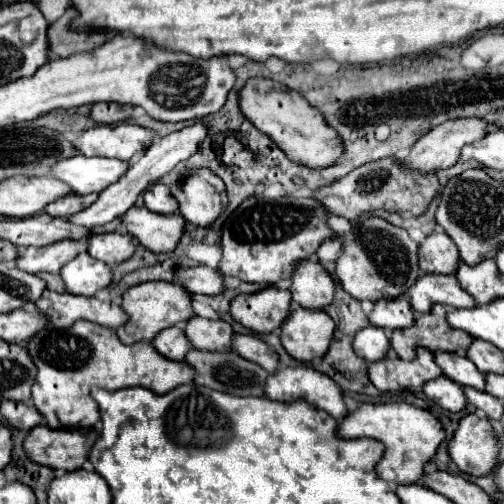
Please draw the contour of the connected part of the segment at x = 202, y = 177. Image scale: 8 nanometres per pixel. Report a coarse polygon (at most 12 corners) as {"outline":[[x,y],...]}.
{"outline":[[206,168],[172,194],[180,214],[202,228],[228,206],[224,182]]}

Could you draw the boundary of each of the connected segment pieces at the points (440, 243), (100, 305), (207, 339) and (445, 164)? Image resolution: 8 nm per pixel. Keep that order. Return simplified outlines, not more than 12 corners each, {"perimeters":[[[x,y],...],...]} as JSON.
{"perimeters":[[[442,230],[420,244],[420,270],[454,274],[456,244]],[[44,290],[36,306],[56,328],[88,320],[120,328],[128,314],[114,302]],[[192,318],[184,328],[194,348],[230,352],[234,330],[224,320]],[[482,118],[448,120],[422,136],[404,158],[432,172],[460,160],[466,144],[492,124]]]}

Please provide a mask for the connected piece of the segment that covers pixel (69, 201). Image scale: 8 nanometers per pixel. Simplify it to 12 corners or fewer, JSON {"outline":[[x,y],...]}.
{"outline":[[70,194],[48,204],[46,214],[66,218],[94,204],[98,194]]}

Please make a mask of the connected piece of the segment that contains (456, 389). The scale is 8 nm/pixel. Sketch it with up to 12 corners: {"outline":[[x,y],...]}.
{"outline":[[448,376],[424,386],[438,406],[460,412],[466,408],[464,388]]}

